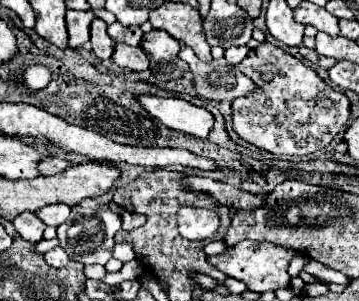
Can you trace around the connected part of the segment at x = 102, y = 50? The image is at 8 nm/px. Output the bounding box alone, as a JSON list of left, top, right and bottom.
[90,19,114,59]

